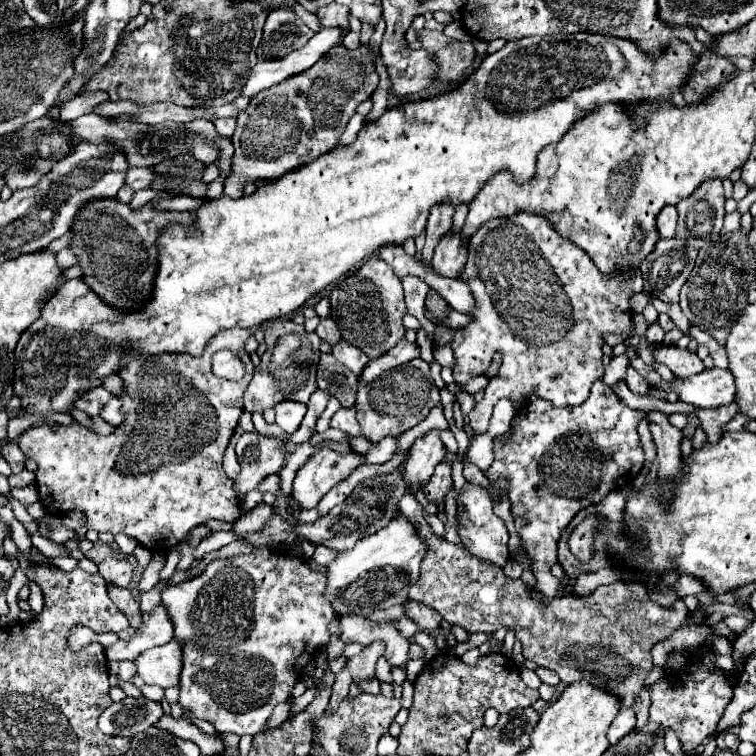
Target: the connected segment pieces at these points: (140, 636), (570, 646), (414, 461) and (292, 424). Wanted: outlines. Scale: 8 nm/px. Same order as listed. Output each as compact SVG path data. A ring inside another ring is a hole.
M160 603L156 609L142 613L142 625L136 629L136 635L130 641L116 641L114 645L106 647L106 659L134 661L142 651L156 645L164 645L172 637L174 637L174 623L166 607Z
M406 493L402 497L400 509L414 525L418 525L428 543L428 553L422 559L420 579L412 585L408 593L412 601L420 601L436 609L444 621L448 621L450 625L458 625L468 633L496 633L500 627L514 629L516 639L520 639L524 657L528 661L534 661L538 667L556 671L560 679L568 685L584 679L596 687L602 687L618 695L622 699L622 707L632 707L634 695L644 689L642 683L654 667L650 649L656 643L668 639L686 621L688 609L682 599L678 599L672 607L654 605L654 601L650 601L646 593L646 585L642 585L640 581L616 581L612 585L602 585L588 597L542 597L542 593L538 593L534 587L524 585L522 579L506 577L498 565L470 555L462 545L454 545L436 537L422 517L422 505L416 501L416 497L412 497L412 493Z
M430 429L414 441L404 463L404 479L410 483L412 493L420 489L420 481L428 481L440 461L446 459L446 447L440 441L440 429Z
M282 401L282 405L276 405L274 409L276 409L276 425L280 425L286 433L294 433L306 413L306 405L298 401Z

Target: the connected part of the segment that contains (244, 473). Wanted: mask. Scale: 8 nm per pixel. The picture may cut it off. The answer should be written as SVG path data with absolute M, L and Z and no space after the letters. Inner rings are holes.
M250 431L250 433L242 433L238 443L236 443L236 457L240 461L240 475L238 481L234 483L234 491L238 493L238 497L244 497L248 491L256 489L260 485L260 481L272 473L278 473L284 467L286 461L286 449L282 447L286 441L282 437L274 437L274 435L262 435L258 431Z

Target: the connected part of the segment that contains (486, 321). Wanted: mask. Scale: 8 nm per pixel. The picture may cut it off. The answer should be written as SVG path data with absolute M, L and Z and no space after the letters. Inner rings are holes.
M516 213L510 217L494 219L482 225L472 237L468 245L468 259L462 271L462 281L468 283L474 299L476 309L468 315L470 323L462 329L454 331L452 337L452 351L456 357L454 365L454 381L468 381L472 377L484 375L490 357L494 351L502 351L504 361L500 367L500 375L494 377L484 389L483 399L476 403L468 413L468 423L474 433L484 433L488 429L488 421L492 415L492 407L498 399L508 397L516 403L516 407L536 393L546 397L556 407L570 407L582 403L590 387L596 379L602 379L602 333L630 333L632 315L628 299L642 291L642 277L636 267L630 269L630 281L618 281L618 277L602 277L594 261L578 245L566 241L560 233L554 233L554 227L546 217L538 217L534 213Z

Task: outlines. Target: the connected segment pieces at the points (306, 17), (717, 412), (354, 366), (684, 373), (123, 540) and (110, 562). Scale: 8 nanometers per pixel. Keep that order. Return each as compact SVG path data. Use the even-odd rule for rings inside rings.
M294 5L292 11L294 11L294 13L296 13L296 15L298 15L298 17L300 17L300 19L302 19L310 29L312 29L312 31L318 33L318 29L322 29L322 27L320 27L320 21L318 21L318 17L316 17L314 13L308 13L308 11L302 9L300 5Z
M722 405L722 409L696 409L694 415L700 419L708 443L714 443L722 437L722 425L728 423L738 413L738 405Z
M340 341L338 345L332 345L332 355L334 355L340 363L344 363L352 373L356 373L356 375L360 375L362 369L366 367L366 363L368 363L366 353L360 351L358 347L346 343L346 341Z
M650 345L654 351L654 359L664 363L666 367L670 367L670 371L676 377L688 377L688 375L696 375L704 371L704 363L700 361L700 357L696 353L690 353L688 349L680 349L676 345Z
M114 535L114 541L118 545L118 551L126 553L126 555L130 555L134 551L134 547L138 545L138 541L132 539L132 537L128 537L128 535Z
M108 555L100 565L98 565L100 575L118 587L128 587L134 575L134 567L130 561L118 557L118 555Z

